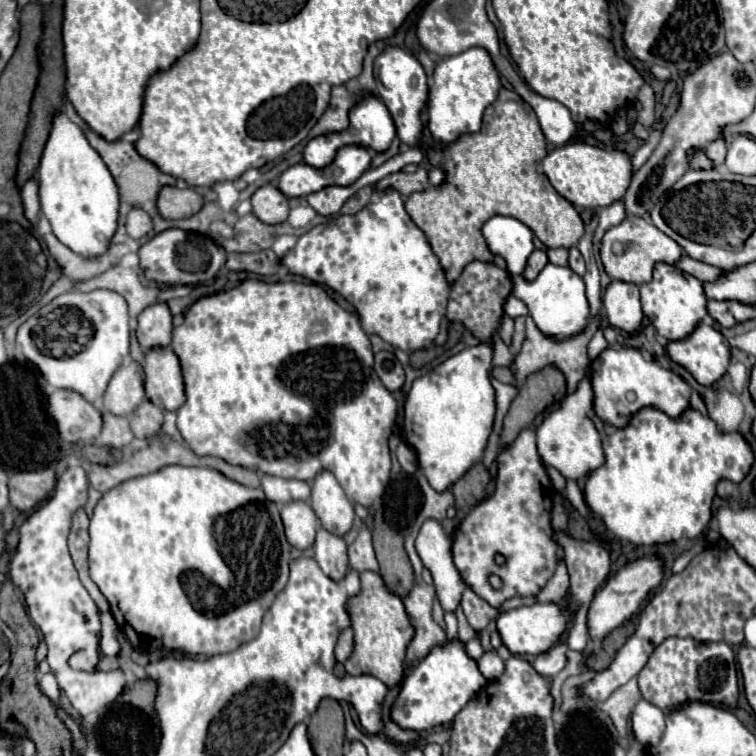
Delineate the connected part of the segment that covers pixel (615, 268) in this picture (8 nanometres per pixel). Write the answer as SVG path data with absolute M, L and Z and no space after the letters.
M627 215L619 225L607 229L599 245L599 255L603 261L605 273L611 279L643 285L651 281L651 271L655 263L663 261L663 263L673 265L683 255L683 249L671 237L661 233L653 223L649 223L645 217Z

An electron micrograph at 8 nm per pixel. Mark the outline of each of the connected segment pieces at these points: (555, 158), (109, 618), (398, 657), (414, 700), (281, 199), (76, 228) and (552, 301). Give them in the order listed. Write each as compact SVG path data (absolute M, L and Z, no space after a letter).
M573 141L563 147L553 147L541 161L543 173L549 177L555 191L577 207L597 209L621 199L631 183L631 161L621 151L605 151L583 141Z
M107 611L107 613L101 613L101 621L103 621L103 635L101 635L101 653L105 657L117 657L121 653L121 643L117 641L115 637L115 629L117 629L117 623L113 619L113 615Z
M361 571L359 577L361 591L347 603L351 629L355 633L355 649L353 655L345 661L345 671L349 675L373 675L387 687L393 687L403 677L405 647L413 637L413 627L409 623L401 597L385 587L379 573Z
M447 641L435 647L415 669L407 673L401 683L399 695L391 705L391 719L401 729L427 731L437 725L449 725L463 705L483 689L487 679L479 673L477 663L467 657L459 641Z
M263 185L259 187L253 197L253 213L269 225L283 223L289 217L289 199L273 185Z
M57 111L53 117L51 135L37 169L37 181L41 209L51 221L57 239L83 257L105 253L117 229L117 185L99 153L91 149L83 129L65 111Z
M547 263L545 269L533 281L525 281L521 275L515 275L513 295L519 297L529 307L529 315L533 317L537 329L555 341L567 341L583 333L589 325L591 309L585 295L585 283L569 267L557 267Z

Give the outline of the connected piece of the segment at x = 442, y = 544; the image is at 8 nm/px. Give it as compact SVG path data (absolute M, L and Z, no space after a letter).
M433 519L425 521L417 535L415 547L423 565L433 575L433 585L437 589L441 607L453 613L467 585L455 569L455 563L451 561L451 539L445 535L441 523Z

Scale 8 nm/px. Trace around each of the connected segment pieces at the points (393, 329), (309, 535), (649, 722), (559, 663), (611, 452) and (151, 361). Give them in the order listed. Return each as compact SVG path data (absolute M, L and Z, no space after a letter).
M397 191L383 193L379 199L375 199L375 203L369 203L357 215L341 215L341 223L317 225L303 233L297 239L297 245L281 259L281 265L287 267L289 273L301 275L313 283L327 285L337 291L355 307L365 333L381 335L383 341L401 351L431 347L439 335L439 325L449 297L449 283L445 281L439 259L431 251L423 231L405 213L403 199Z
M291 501L281 507L281 519L289 543L297 549L307 549L315 541L319 519L307 501Z
M641 699L633 707L633 733L643 745L657 745L665 731L665 713L653 703Z
M559 641L559 643L553 645L549 651L537 655L537 659L533 661L533 667L535 667L541 675L551 675L551 677L555 677L567 663L569 663L569 659L567 659L567 643Z
M643 407L631 417L627 427L603 437L603 451L605 463L595 469L585 483L585 501L593 513L603 517L609 533L633 545L665 545L681 537L697 539L703 535L711 521L711 503L717 483L721 479L741 483L755 463L755 453L739 431L721 433L711 417L693 407L679 419L671 419L659 409Z
M155 347L145 357L147 397L167 411L177 411L185 401L185 381L171 347Z

